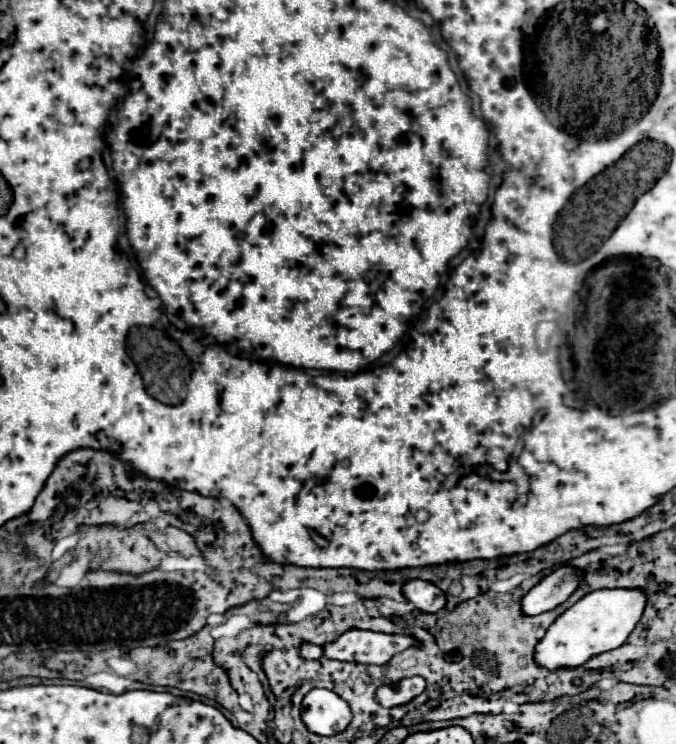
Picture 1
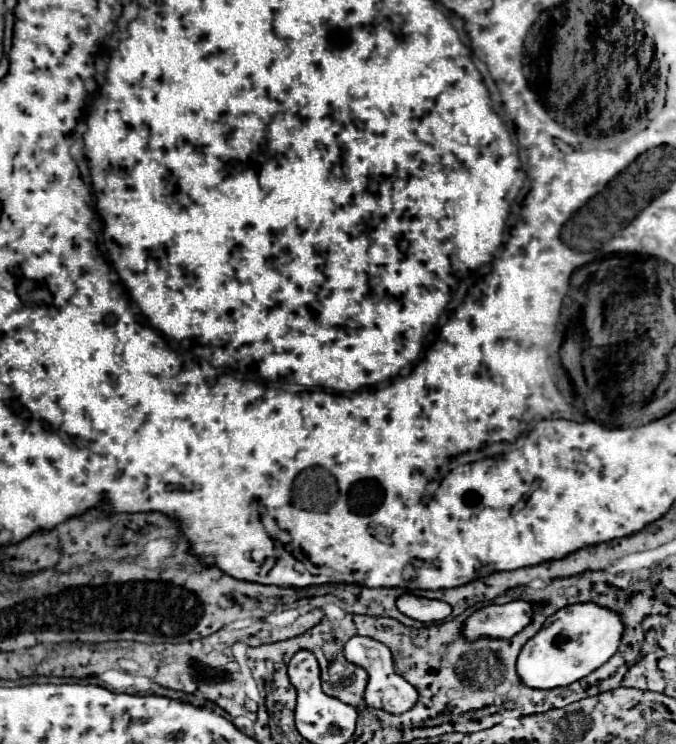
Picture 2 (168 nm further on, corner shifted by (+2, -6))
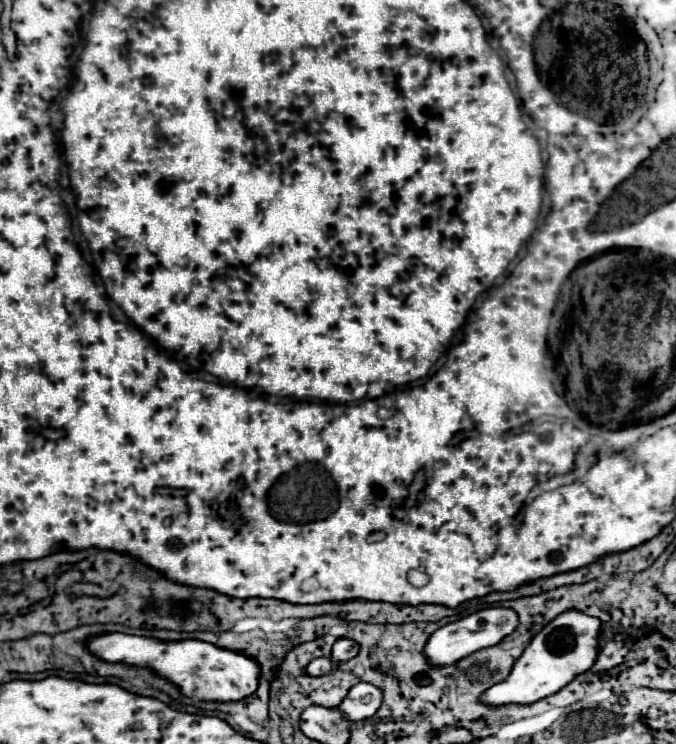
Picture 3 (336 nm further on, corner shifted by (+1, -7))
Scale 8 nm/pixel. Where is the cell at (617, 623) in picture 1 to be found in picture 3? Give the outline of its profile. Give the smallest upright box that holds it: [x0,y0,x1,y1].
[481,610,599,706]

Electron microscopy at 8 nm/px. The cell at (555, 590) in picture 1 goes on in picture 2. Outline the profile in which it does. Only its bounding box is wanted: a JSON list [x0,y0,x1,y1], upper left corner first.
[464,599,534,641]

